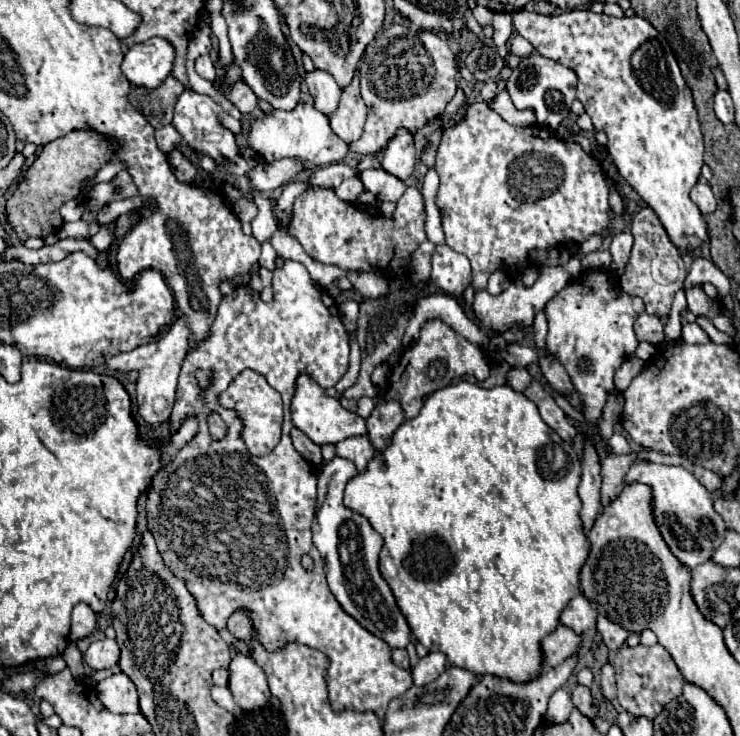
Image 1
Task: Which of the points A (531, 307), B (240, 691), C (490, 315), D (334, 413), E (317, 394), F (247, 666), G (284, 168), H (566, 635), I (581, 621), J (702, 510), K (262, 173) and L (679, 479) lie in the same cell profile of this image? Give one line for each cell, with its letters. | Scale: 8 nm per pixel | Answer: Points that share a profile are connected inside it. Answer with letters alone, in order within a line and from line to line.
A C
B F
D E
G K
H
I
J L

